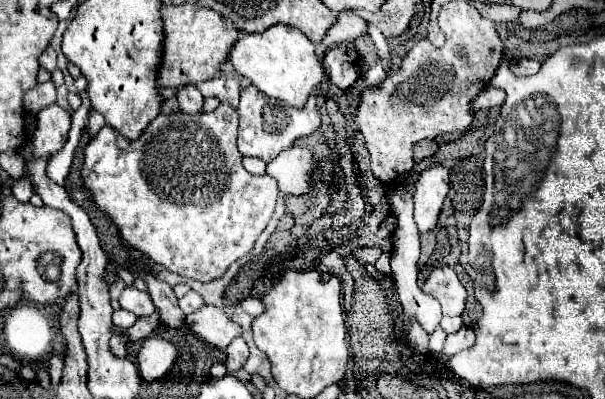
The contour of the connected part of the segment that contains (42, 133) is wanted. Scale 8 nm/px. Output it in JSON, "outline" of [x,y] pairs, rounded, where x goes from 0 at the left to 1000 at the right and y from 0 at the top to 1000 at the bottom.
{"outline":[[[98,261],[74,266],[61,281],[61,321],[55,331],[55,386],[81,391],[104,371],[111,356],[111,331],[117,311],[117,286],[104,276]]]}

